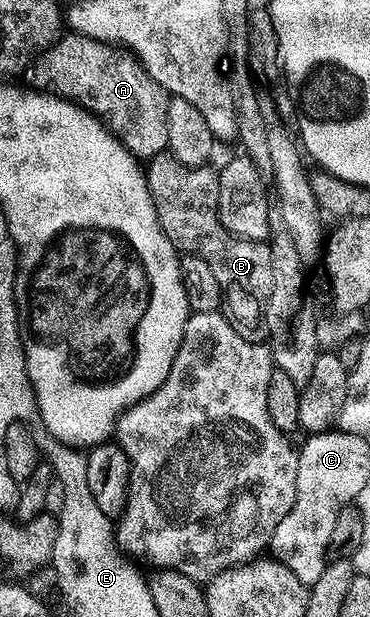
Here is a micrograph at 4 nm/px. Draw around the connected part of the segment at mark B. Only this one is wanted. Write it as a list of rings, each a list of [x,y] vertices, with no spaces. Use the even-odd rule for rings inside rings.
[[[159,154],[151,158],[146,166],[148,191],[156,209],[158,224],[165,236],[176,245],[177,251],[181,255],[194,254],[210,264],[210,272],[214,272],[214,280],[218,280],[220,291],[224,293],[222,306],[234,332],[251,342],[263,343],[266,333],[262,315],[274,284],[269,243],[247,242],[244,238],[235,238],[220,223],[220,175],[212,169],[211,165],[183,166],[171,154]]]

